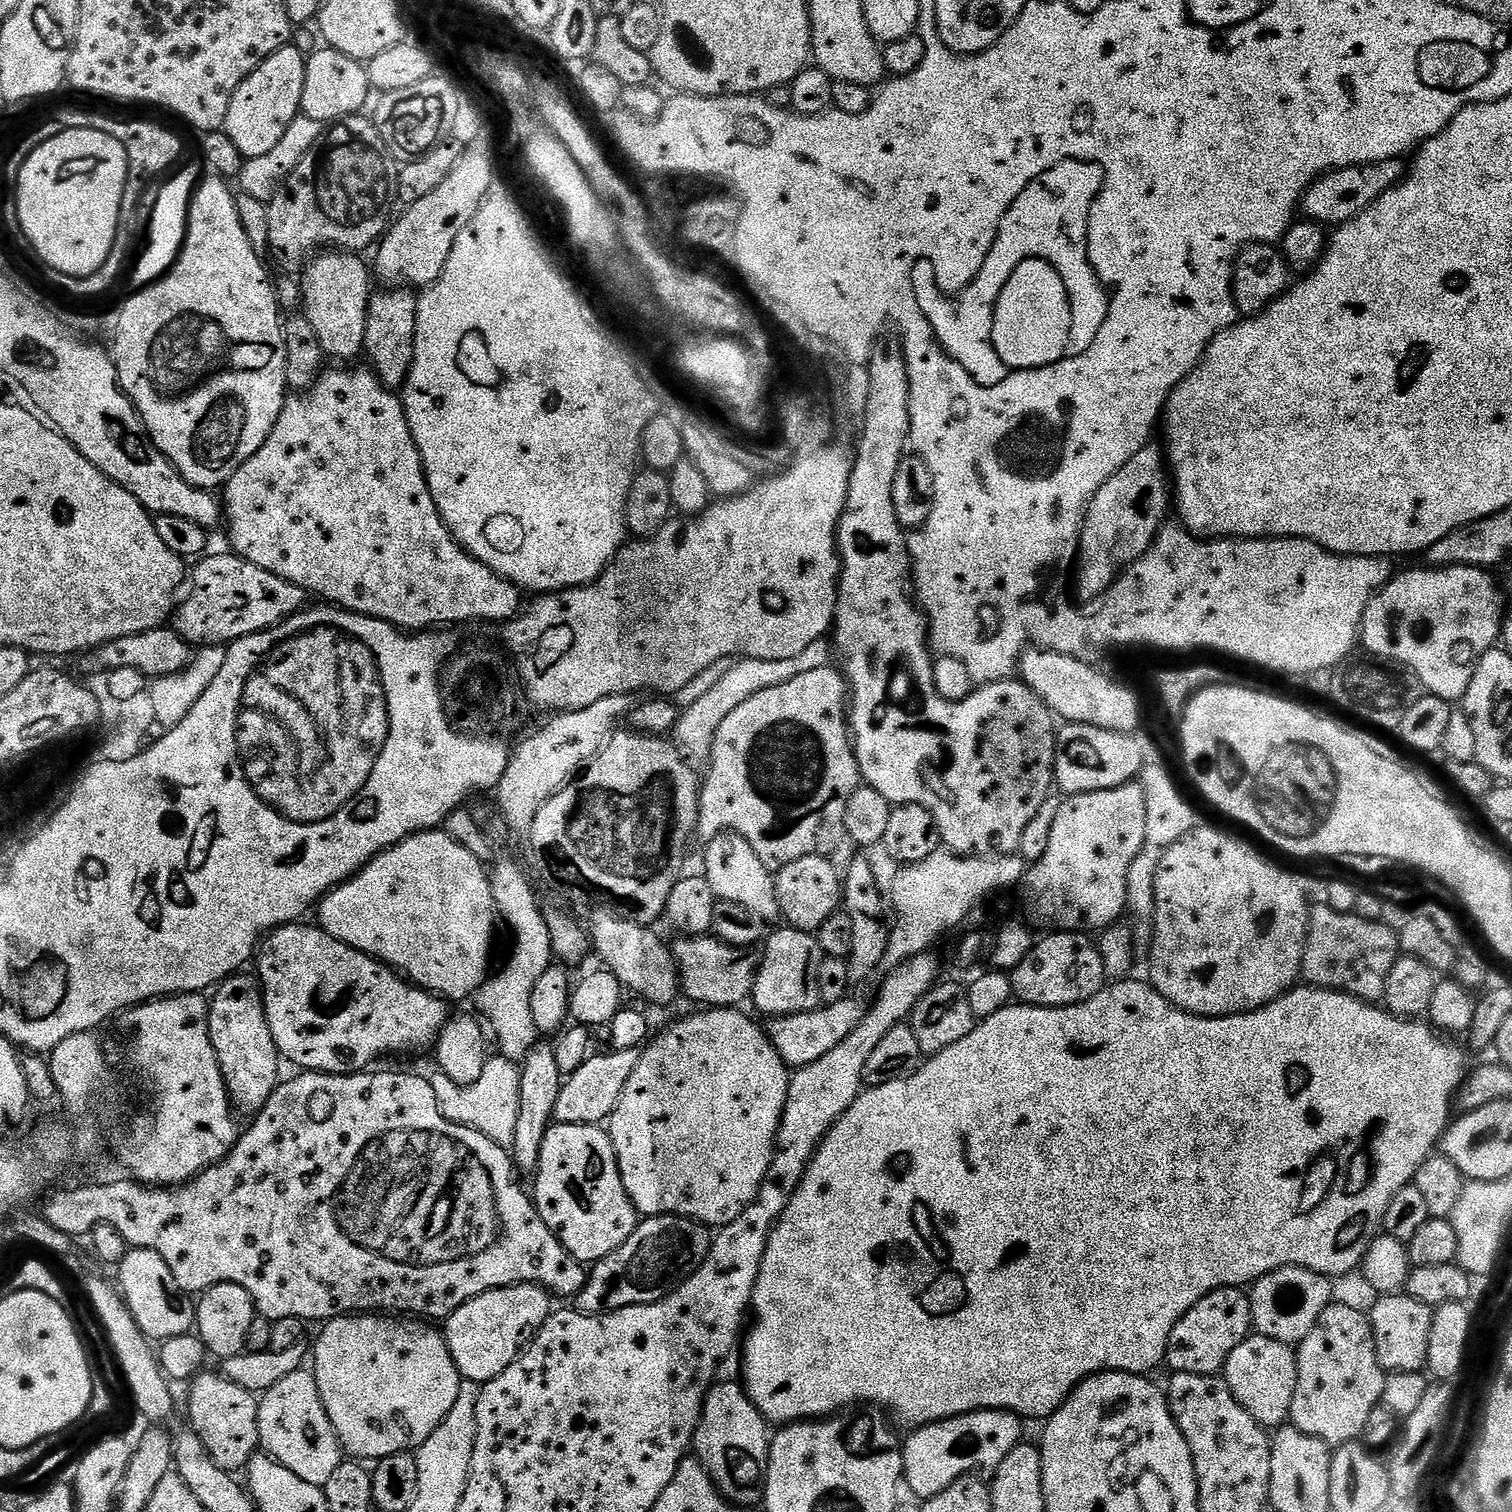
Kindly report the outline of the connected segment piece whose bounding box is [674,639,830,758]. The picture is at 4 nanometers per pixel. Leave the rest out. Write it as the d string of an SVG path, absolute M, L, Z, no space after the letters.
M827 639L816 640L810 646L806 646L806 650L802 650L802 654L794 654L794 658L785 660L740 658L729 664L732 665L685 712L683 709L679 713L674 729L674 737L676 736L677 740L675 743L689 757L711 757L712 743L716 737L718 726L722 726L726 714L733 712L737 706L742 706L742 702L746 702L746 698L754 698L754 694L762 694L762 690L770 690L770 686L782 686L782 682L790 682L790 678L798 678L798 674L810 674L810 670L829 667L830 644Z

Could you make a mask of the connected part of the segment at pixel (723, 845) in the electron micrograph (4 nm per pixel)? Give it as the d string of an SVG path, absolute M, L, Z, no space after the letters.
M724 832L713 840L707 841L705 848L708 849L704 852L702 872L707 876L710 890L716 896L717 901L738 902L738 906L746 906L750 914L754 914L765 922L781 919L773 873L769 872L766 866L762 866L762 858L754 854L746 838L733 832Z

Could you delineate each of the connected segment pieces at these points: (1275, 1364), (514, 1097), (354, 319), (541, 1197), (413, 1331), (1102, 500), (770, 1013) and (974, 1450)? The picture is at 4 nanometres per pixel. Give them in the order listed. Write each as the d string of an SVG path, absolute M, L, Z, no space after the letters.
M1259 1334L1249 1335L1248 1339L1236 1347L1234 1354L1224 1363L1222 1379L1230 1386L1236 1401L1242 1405L1265 1429L1272 1430L1283 1425L1289 1419L1294 1402L1294 1386L1298 1382L1298 1366L1293 1345L1283 1344L1274 1338Z
M499 1054L485 1059L482 1074L469 1084L456 1084L444 1072L436 1070L428 1076L438 1098L438 1110L450 1122L478 1130L486 1134L490 1142L511 1149L514 1142L514 1129L518 1127L518 1086L520 1085L520 1068L511 1060Z
M339 250L321 251L304 265L298 280L302 315L310 322L310 326L314 326L314 334L318 334L318 342L325 357L332 362L352 360L356 355L359 357L364 350L370 299L370 268L360 259L359 255L345 254Z
M553 1123L542 1138L534 1179L534 1203L542 1222L581 1264L597 1264L634 1234L638 1213L622 1186L612 1139L603 1127Z
M353 1314L338 1316L321 1327L324 1329L316 1340L316 1349L310 1352L310 1371L318 1382L322 1406L326 1406L340 1447L349 1457L379 1462L385 1456L419 1449L438 1430L446 1414L454 1410L462 1377L444 1341L443 1331L428 1324L431 1323L416 1318L393 1318L388 1314Z
M1149 443L1148 447L1138 450L1114 478L1110 478L1094 494L1090 506L1086 510L1088 528L1084 528L1084 569L1079 574L1082 576L1080 592L1084 592L1083 599L1095 596L1100 588L1113 587L1120 576L1120 564L1127 564L1128 560L1140 560L1140 552L1148 552L1159 536L1161 528L1165 527L1164 515L1170 512L1170 472L1166 467L1166 452L1159 443Z
M780 926L780 929L770 936L762 944L764 957L759 957L758 960L756 980L752 983L751 1003L756 1003L757 1010L764 1018L789 1016L821 1007L822 1001L818 994L814 971L814 955L812 956L816 948L815 935Z
M968 1412L965 1416L955 1416L949 1420L939 1420L933 1424L922 1424L915 1429L916 1432L908 1441L903 1441L902 1451L904 1454L904 1478L903 1483L913 1492L920 1496L921 1501L929 1500L932 1496L942 1494L954 1482L961 1480L963 1476L973 1474L991 1474L998 1466L1002 1466L1002 1458L1010 1454L1022 1442L1020 1436L1024 1432L1021 1417L1015 1412Z

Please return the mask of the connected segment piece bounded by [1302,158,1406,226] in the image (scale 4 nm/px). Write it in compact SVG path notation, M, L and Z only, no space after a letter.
M1403 159L1387 160L1371 166L1355 168L1338 168L1335 172L1325 172L1304 194L1302 212L1309 221L1321 226L1339 226L1353 220L1373 204L1386 190L1400 183L1406 175L1406 164Z

